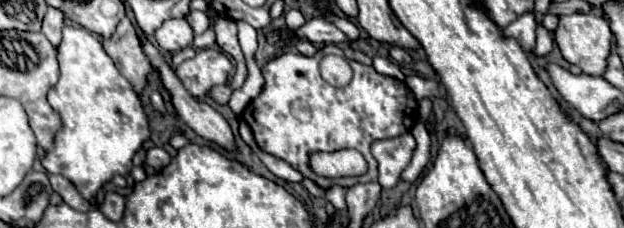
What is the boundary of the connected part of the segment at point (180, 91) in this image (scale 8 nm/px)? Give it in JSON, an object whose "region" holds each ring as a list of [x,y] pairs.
{"region":[[[145,40],[145,42],[143,42],[143,52],[147,54],[147,58],[149,58],[151,66],[159,72],[159,76],[161,76],[161,80],[163,80],[165,88],[171,92],[173,106],[177,108],[177,112],[179,112],[181,120],[183,120],[185,124],[189,124],[189,126],[191,126],[191,128],[193,128],[201,138],[205,138],[205,140],[209,140],[209,142],[215,142],[215,144],[219,144],[221,148],[225,148],[225,150],[229,150],[229,152],[235,152],[235,150],[237,150],[237,142],[235,142],[235,136],[233,136],[231,126],[227,124],[227,120],[225,120],[225,118],[223,118],[215,108],[211,108],[209,104],[205,104],[205,102],[201,102],[201,100],[195,100],[193,96],[189,96],[189,94],[185,92],[183,84],[181,84],[181,82],[177,80],[177,76],[175,76],[175,70],[171,70],[171,66],[163,62],[163,56],[159,54],[159,50],[157,50],[149,40]]]}

